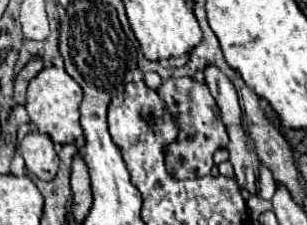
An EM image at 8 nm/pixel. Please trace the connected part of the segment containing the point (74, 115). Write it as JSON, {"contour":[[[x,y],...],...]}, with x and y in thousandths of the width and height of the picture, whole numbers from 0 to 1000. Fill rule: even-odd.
{"contour":[[[143,298],[91,378],[85,484],[130,591],[163,600],[176,636],[208,644],[208,636],[248,636],[254,609],[267,609],[261,493],[254,493],[261,449],[267,449],[267,396],[208,307]]]}

